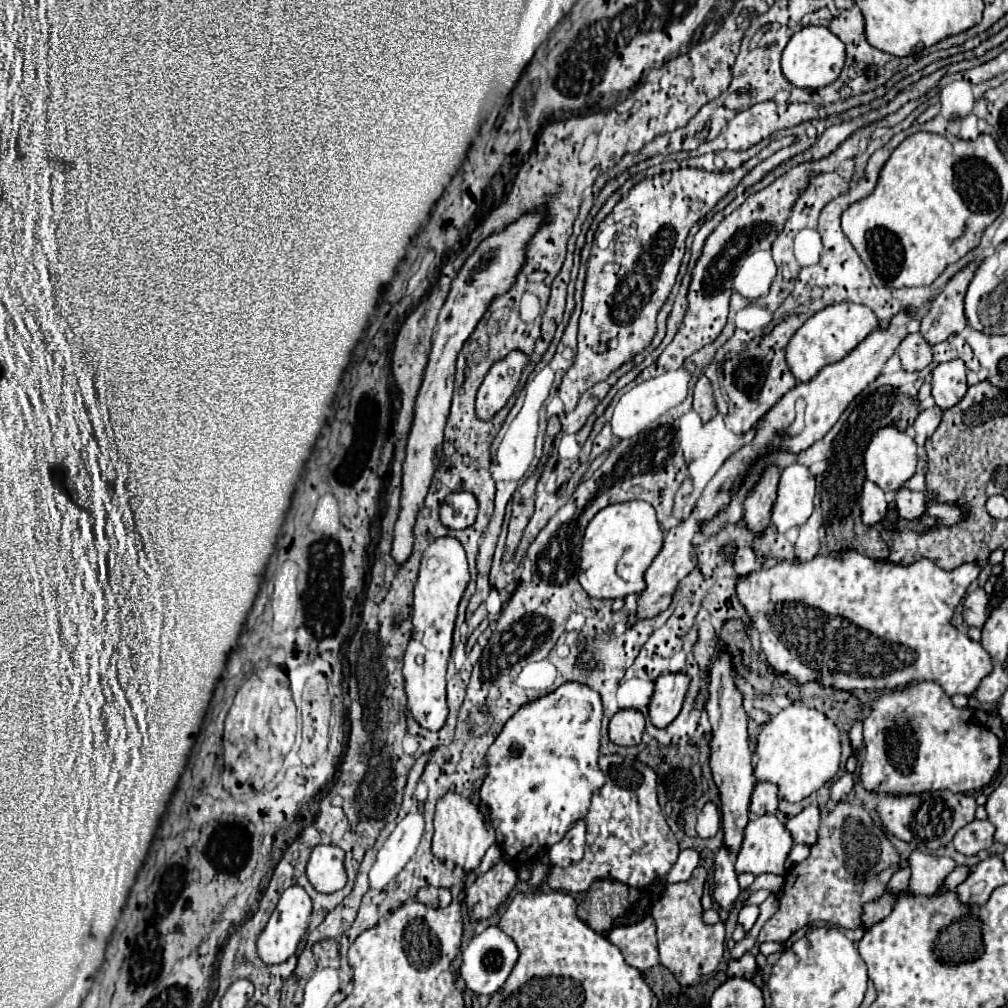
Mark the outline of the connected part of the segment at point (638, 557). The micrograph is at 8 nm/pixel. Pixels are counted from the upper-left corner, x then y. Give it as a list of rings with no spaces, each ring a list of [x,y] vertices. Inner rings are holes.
[[[630,500],[620,504],[610,504],[602,508],[588,524],[584,540],[582,540],[582,552],[580,552],[580,584],[588,592],[588,596],[598,600],[624,600],[628,594],[640,594],[644,584],[644,572],[652,564],[654,556],[662,548],[662,528],[656,520],[656,512],[652,504],[646,504],[642,500]]]

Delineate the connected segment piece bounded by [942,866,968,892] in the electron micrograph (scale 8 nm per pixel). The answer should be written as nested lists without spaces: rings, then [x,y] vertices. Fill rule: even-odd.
[[[958,866],[954,872],[950,872],[950,876],[946,876],[942,888],[944,888],[946,892],[952,892],[962,880],[966,880],[966,876],[968,876],[968,866]]]

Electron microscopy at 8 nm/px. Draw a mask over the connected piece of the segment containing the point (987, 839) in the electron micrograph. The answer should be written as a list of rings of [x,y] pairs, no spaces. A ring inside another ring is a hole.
[[[972,820],[954,836],[954,848],[964,856],[974,856],[990,848],[994,842],[994,826],[988,820]]]

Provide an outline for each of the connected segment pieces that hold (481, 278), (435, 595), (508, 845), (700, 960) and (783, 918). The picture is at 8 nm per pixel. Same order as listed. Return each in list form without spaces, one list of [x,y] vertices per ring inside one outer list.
[[[540,204],[534,210],[524,212],[518,220],[510,222],[504,230],[490,234],[480,242],[480,246],[474,250],[474,254],[464,262],[460,268],[458,276],[452,280],[450,294],[440,310],[438,324],[432,336],[432,348],[430,348],[430,358],[428,366],[424,372],[422,388],[416,398],[416,414],[414,414],[414,424],[412,432],[408,438],[406,446],[406,462],[404,462],[404,478],[402,478],[402,508],[398,522],[394,526],[394,544],[392,544],[392,556],[396,558],[398,564],[406,562],[410,552],[412,552],[412,542],[414,542],[414,520],[418,510],[424,504],[424,498],[428,494],[428,486],[432,480],[432,474],[442,458],[442,436],[444,436],[444,426],[446,418],[450,412],[450,402],[452,402],[452,392],[454,392],[454,364],[456,358],[466,344],[466,340],[472,336],[478,320],[482,320],[486,308],[490,302],[502,294],[506,294],[520,272],[520,268],[526,262],[526,248],[528,242],[532,240],[534,232],[546,222],[546,212],[548,204]]]
[[[452,536],[434,540],[422,556],[418,582],[414,586],[414,632],[404,656],[404,682],[408,708],[416,722],[428,730],[440,730],[446,722],[446,664],[452,648],[452,630],[458,616],[458,604],[470,582],[466,552]]]
[[[566,682],[560,688],[556,688],[554,692],[548,692],[542,698],[536,698],[528,704],[524,704],[522,708],[518,708],[518,712],[514,712],[514,716],[504,724],[502,732],[498,734],[498,738],[494,740],[494,744],[488,748],[486,752],[486,778],[484,784],[480,788],[480,802],[486,806],[488,816],[486,822],[492,824],[492,828],[496,830],[496,844],[502,852],[502,856],[506,858],[506,862],[514,868],[522,868],[522,866],[530,866],[534,862],[538,862],[536,858],[546,854],[550,846],[554,846],[558,840],[562,840],[566,836],[566,832],[578,822],[586,818],[588,806],[590,806],[590,798],[594,794],[594,790],[602,788],[604,784],[604,774],[598,768],[598,756],[600,756],[600,724],[602,724],[602,702],[600,702],[600,694],[594,692],[588,686],[582,686],[578,682]]]
[[[698,866],[690,880],[670,884],[664,896],[654,904],[652,918],[658,926],[658,950],[660,962],[678,978],[682,986],[694,984],[702,974],[716,970],[724,952],[724,924],[704,924],[702,920],[702,890],[706,882],[706,868]]]
[[[838,802],[820,822],[818,836],[820,840],[812,846],[810,856],[790,868],[790,882],[784,882],[778,892],[780,908],[764,924],[760,942],[786,942],[796,930],[816,920],[856,930],[860,926],[862,906],[880,898],[886,892],[886,884],[892,874],[900,870],[896,848],[872,822],[870,814],[858,804]]]

